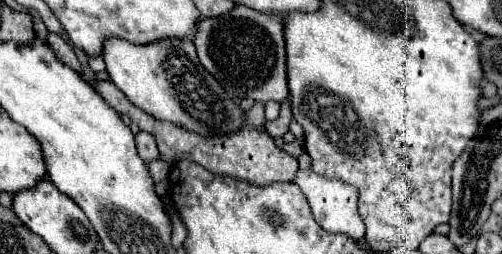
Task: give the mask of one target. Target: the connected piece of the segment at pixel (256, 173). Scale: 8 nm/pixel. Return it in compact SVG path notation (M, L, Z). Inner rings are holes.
M97 81L95 83L95 91L105 99L105 103L109 107L113 107L119 115L129 115L133 123L139 125L139 129L151 133L157 141L157 147L161 151L161 157L167 163L177 163L181 159L191 159L199 165L203 165L207 171L215 173L215 175L229 175L235 179L245 179L249 183L255 185L269 185L275 181L293 181L295 171L297 171L297 159L291 157L289 153L285 153L283 149L269 145L269 135L255 131L251 127L243 127L235 133L229 135L219 135L219 137L203 137L199 133L191 133L185 131L183 127L177 127L173 123L167 121L159 121L151 115L147 115L145 111L137 109L133 103L129 103L129 99L111 83L111 81Z

